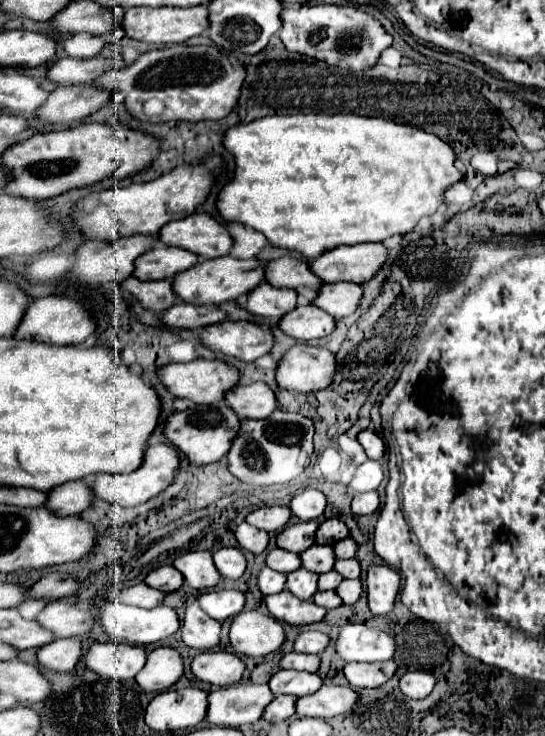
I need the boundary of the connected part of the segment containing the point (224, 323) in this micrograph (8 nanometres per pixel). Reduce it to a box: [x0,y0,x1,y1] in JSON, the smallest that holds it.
[199,320,273,362]

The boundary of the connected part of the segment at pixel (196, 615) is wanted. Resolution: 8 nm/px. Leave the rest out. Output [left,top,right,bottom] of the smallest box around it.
[181,602,221,650]

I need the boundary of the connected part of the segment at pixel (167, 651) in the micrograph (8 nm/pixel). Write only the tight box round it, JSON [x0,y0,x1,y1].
[135,646,183,692]

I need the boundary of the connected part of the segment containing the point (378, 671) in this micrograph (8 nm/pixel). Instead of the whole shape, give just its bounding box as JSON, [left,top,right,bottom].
[343,660,397,688]

